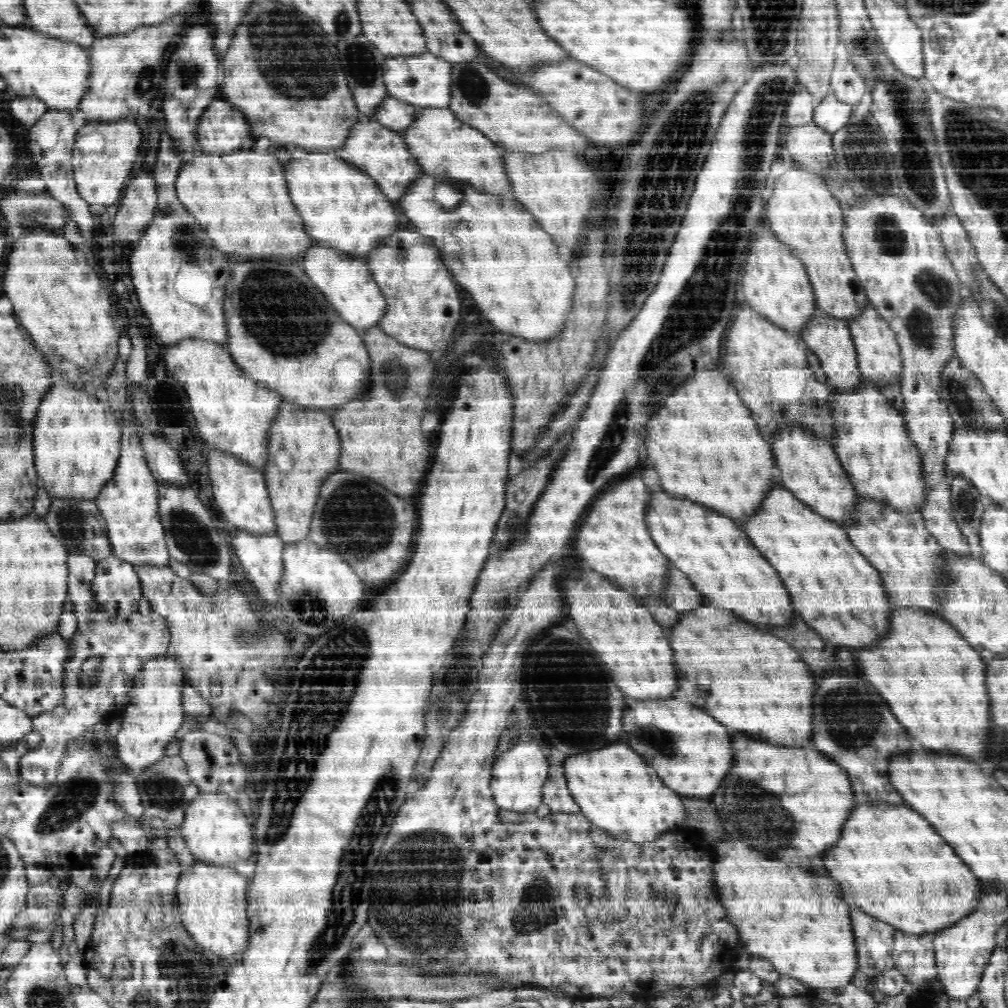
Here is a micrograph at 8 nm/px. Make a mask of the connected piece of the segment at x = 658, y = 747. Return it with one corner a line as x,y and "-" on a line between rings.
676,698
636,702
624,712
622,726
620,742
632,744
636,752
644,752
652,760
652,768
660,772
660,780
686,796
712,796
720,786
720,778
724,780
732,762
736,762
735,750
730,750
734,736
728,738
726,732
731,729
706,710

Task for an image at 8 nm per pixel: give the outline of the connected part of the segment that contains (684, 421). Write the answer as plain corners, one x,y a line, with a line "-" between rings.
720,370
690,376
684,388
674,390
668,400
663,400
663,406
650,418
647,430
647,458
643,464
658,472
663,490
672,496
700,502
728,518
746,518
760,508
762,498
774,486
772,468
776,467
776,459
771,443
758,432
751,409

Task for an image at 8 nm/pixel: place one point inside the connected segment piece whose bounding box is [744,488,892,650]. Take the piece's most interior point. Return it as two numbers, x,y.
848,604

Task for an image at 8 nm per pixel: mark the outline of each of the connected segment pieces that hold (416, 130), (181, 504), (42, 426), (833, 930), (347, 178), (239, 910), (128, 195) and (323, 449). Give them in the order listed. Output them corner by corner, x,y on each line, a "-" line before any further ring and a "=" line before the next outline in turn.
427,108
417,112
414,124
402,133
411,155
418,160
423,167
423,174
435,176
445,180
446,178
454,178
454,180
464,180
468,182
472,188
488,193
489,195
506,195
512,193
512,184
510,177
506,172
506,156
507,150
496,144
479,129
472,128
466,122
459,119
450,108
=
161,485
159,489
159,515
166,529
167,547
171,558
187,564
191,572
200,572
219,582
226,582
230,574
230,550
226,540
218,534
210,512
191,487
=
54,384
37,408
33,433
40,486
52,497
93,501
115,475
122,428
108,401
100,401
74,386
=
726,840
718,842
714,848
714,882
718,898
744,942
741,946
746,952
743,953
772,962
780,974
801,980
811,992
821,988
841,990
851,982
859,968
858,949
854,944
855,936
852,936
854,929
850,926
848,905
846,901
842,902
834,880
804,872
796,864
780,864
758,850
752,850
748,844
=
333,150
309,151
296,156
304,160
290,160
286,164
288,188
292,188
292,200
296,200
296,208
304,212
304,224
308,224
308,232
316,236
318,246
364,258
372,248
382,244
382,238
400,228
398,210
380,192
376,179
364,170
348,161
342,162
=
196,860
190,870
183,870
177,891
184,928
202,948
221,957
246,950
250,928
247,913
248,880
244,876
232,868
216,867
=
140,172
132,177
126,190
124,198
120,202
120,210
114,220
114,234
120,240
126,242
139,242
143,238
146,226
155,218
158,200
156,200
155,178
=
286,400
283,403
280,420
276,420
276,428
272,428
272,464
268,464
268,468
262,468
262,471
275,513
275,524
279,528
279,537
285,543
300,543
311,534
311,520
320,489
327,476
338,471
338,452
342,450
342,446
338,444
338,430
334,430
334,421
327,409
301,407

